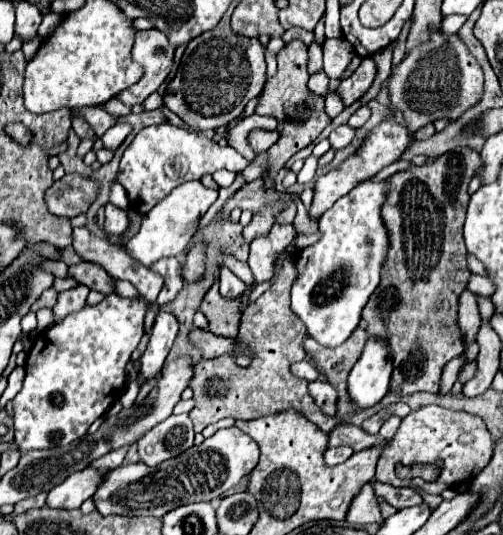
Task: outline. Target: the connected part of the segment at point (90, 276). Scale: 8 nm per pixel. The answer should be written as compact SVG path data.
M80 261L76 265L70 265L68 277L76 279L78 283L84 283L90 289L96 289L104 295L112 293L112 279L108 277L108 273L104 273L104 269L100 269L100 265L92 265L92 261Z

